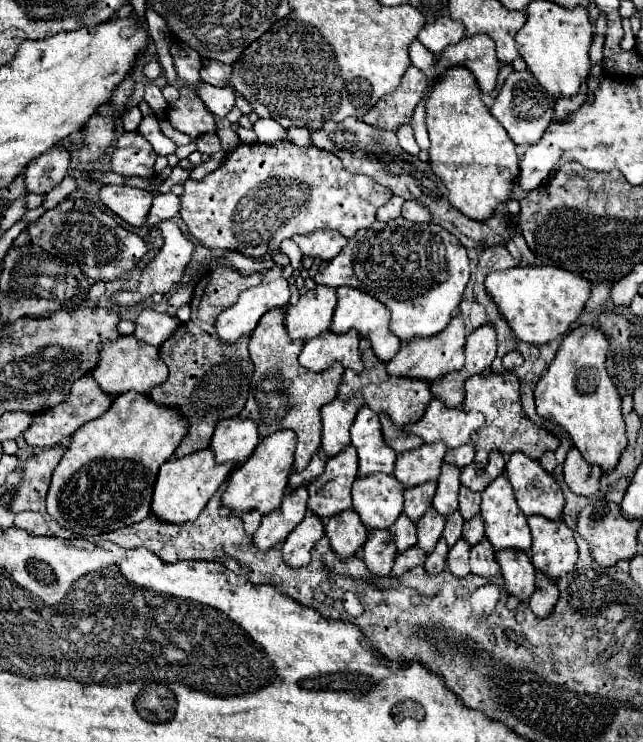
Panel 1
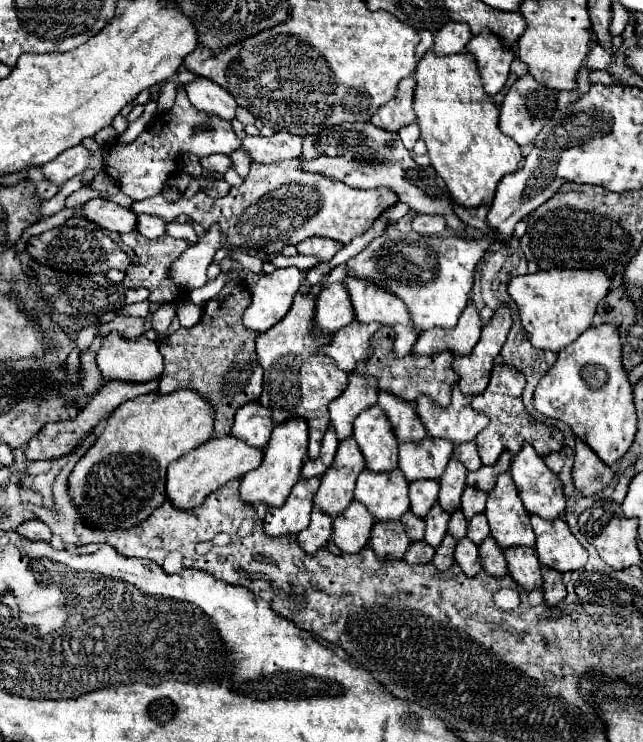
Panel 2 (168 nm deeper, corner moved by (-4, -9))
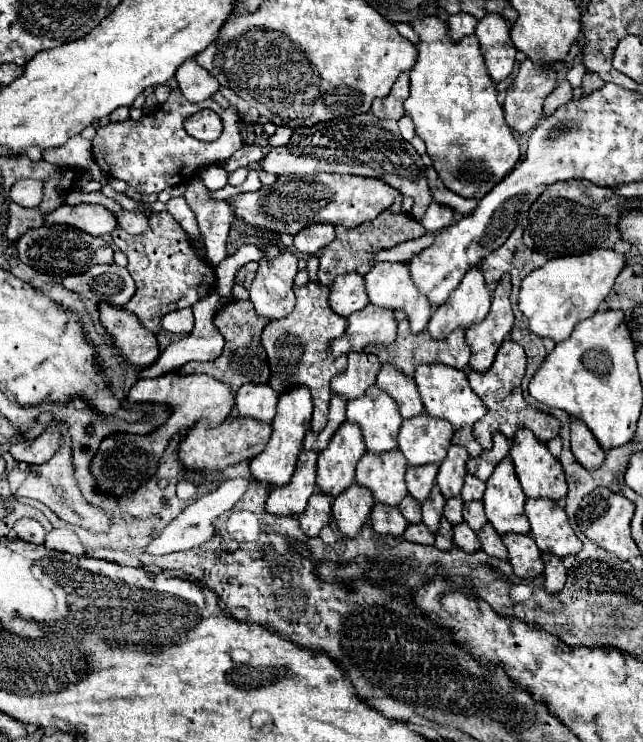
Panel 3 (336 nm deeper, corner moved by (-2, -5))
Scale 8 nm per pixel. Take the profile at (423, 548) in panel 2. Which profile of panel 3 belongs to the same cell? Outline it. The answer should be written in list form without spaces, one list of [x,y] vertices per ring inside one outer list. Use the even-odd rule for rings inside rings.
[[[408,525],[408,529],[404,531],[402,535],[406,541],[412,541],[412,543],[420,543],[420,545],[434,545],[434,535],[422,525]]]

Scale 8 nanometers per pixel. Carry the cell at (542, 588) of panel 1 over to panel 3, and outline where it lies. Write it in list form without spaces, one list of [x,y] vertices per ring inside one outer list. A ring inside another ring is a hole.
[[[542,553],[542,561],[544,561],[544,587],[546,591],[550,593],[556,593],[564,587],[564,581],[566,581],[566,569],[562,565],[562,561],[556,557],[556,555],[548,555],[548,553]]]

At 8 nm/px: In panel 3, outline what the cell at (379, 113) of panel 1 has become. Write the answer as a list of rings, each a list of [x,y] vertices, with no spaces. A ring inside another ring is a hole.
[[[402,73],[390,95],[388,97],[382,97],[382,99],[374,99],[372,103],[372,113],[378,117],[378,119],[402,119],[406,115],[404,111],[404,101],[408,99],[408,73]]]

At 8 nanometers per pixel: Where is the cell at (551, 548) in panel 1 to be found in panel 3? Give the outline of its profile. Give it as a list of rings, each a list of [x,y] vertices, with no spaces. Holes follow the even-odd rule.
[[[528,499],[524,509],[540,551],[566,557],[576,555],[582,549],[582,541],[574,535],[560,503],[550,499]]]

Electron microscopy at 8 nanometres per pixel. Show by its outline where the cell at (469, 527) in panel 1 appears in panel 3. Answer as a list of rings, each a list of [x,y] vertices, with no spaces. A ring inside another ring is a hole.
[[[474,501],[474,503],[466,503],[464,505],[464,521],[470,525],[472,531],[480,531],[482,525],[488,523],[488,519],[484,515],[482,501]]]

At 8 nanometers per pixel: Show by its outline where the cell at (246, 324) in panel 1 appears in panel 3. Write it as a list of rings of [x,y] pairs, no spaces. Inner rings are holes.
[[[266,245],[262,249],[266,257],[260,261],[260,267],[256,271],[256,277],[250,285],[250,301],[254,303],[254,309],[260,317],[266,319],[282,319],[294,309],[294,277],[298,273],[298,257],[292,251],[282,251],[276,245]]]

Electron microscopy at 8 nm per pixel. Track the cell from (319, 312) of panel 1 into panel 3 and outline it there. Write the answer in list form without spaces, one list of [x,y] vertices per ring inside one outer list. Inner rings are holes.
[[[356,273],[338,275],[334,283],[330,285],[330,297],[328,303],[334,313],[348,317],[354,311],[360,311],[368,305],[368,295],[364,289],[364,281]]]

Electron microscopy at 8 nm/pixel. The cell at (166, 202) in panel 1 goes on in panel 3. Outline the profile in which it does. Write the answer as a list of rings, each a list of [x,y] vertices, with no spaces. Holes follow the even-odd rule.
[[[122,211],[122,213],[116,213],[116,217],[118,217],[120,227],[130,233],[142,233],[150,225],[148,213],[144,211]]]

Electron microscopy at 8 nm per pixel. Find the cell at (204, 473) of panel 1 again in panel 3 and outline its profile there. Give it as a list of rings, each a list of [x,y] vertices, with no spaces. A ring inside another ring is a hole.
[[[236,417],[232,423],[224,421],[220,425],[204,425],[200,423],[194,427],[182,441],[178,449],[178,461],[182,467],[192,469],[192,471],[224,471],[230,465],[236,465],[240,461],[250,461],[254,459],[260,451],[264,451],[268,439],[270,439],[272,427],[266,423],[258,423],[250,417]]]

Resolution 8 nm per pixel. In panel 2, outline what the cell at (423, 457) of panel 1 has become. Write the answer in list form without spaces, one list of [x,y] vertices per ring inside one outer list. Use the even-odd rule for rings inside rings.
[[[426,435],[420,443],[400,443],[398,467],[404,471],[406,479],[422,481],[422,479],[440,479],[442,471],[446,469],[450,455],[452,455],[452,441],[448,439],[434,439]]]

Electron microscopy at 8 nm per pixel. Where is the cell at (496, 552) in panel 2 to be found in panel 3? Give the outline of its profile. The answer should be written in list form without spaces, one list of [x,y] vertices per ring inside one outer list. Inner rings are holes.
[[[488,523],[484,525],[480,531],[478,531],[478,539],[482,543],[482,549],[490,555],[490,557],[496,557],[496,559],[506,559],[508,557],[508,551],[500,539],[500,535],[494,531],[494,527]]]

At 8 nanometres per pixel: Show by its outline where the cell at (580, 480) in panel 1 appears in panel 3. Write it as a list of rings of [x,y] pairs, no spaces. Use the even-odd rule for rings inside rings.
[[[572,421],[570,437],[572,437],[572,453],[582,467],[598,469],[604,463],[606,457],[604,449],[598,445],[594,435],[582,421]]]

